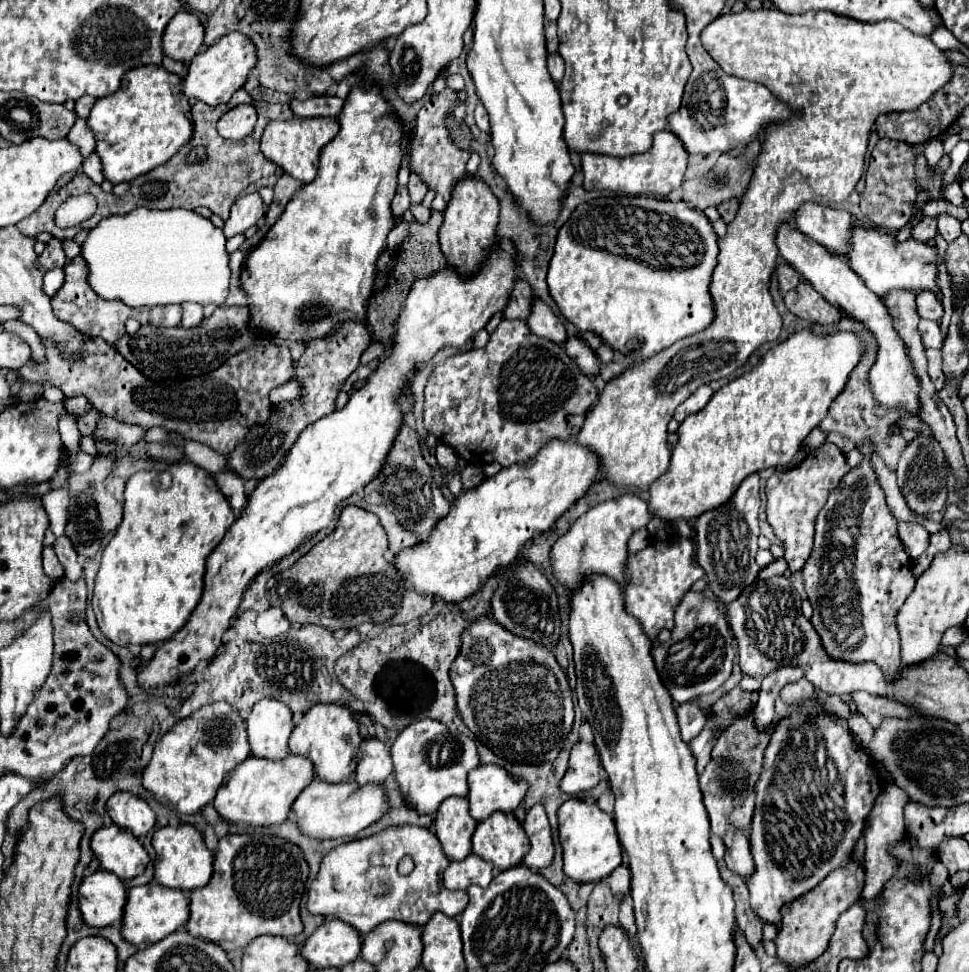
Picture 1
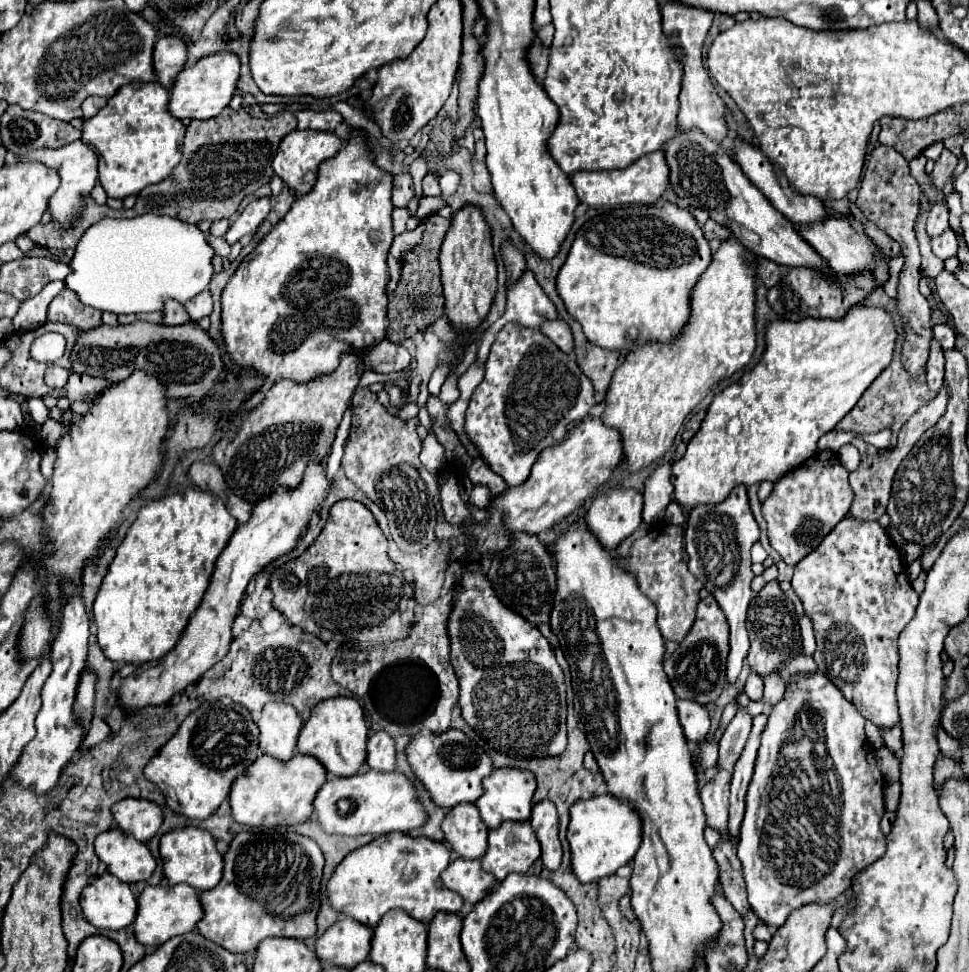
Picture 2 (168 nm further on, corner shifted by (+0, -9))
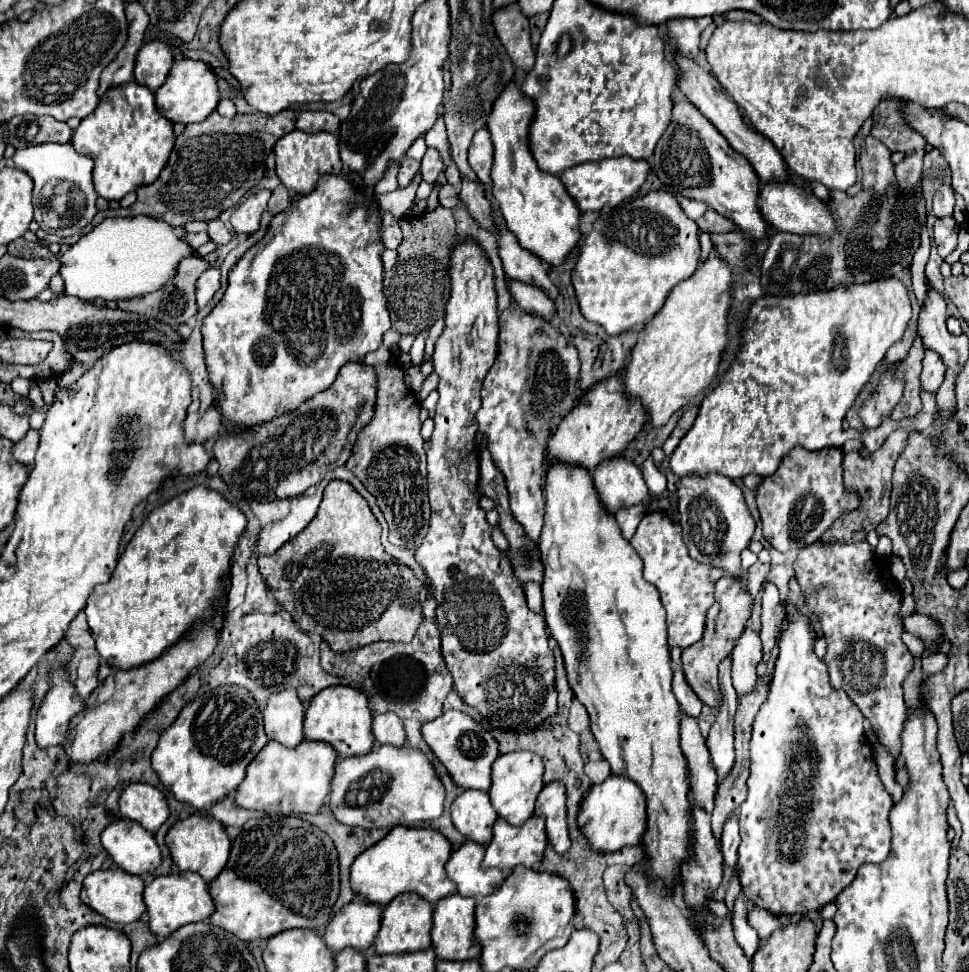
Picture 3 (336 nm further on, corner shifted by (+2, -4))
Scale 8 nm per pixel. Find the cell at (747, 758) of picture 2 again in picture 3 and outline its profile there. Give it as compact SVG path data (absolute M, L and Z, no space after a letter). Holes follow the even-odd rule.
M734 817L730 823L724 825L722 831L722 841L720 841L720 853L724 859L724 865L734 867L738 861L738 845L740 845L740 835L738 835L738 819Z

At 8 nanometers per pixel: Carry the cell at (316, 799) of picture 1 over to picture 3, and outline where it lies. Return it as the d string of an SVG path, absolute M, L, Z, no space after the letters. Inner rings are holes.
M380 745L364 755L336 761L330 807L340 823L352 827L392 829L394 825L414 825L442 815L444 785L430 757L418 747Z

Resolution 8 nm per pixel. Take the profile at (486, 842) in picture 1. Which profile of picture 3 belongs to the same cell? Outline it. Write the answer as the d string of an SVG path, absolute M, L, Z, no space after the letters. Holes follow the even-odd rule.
M534 815L528 823L512 827L498 819L494 823L494 839L486 847L482 867L498 867L504 871L514 869L516 865L534 867L544 857L548 845L544 817Z

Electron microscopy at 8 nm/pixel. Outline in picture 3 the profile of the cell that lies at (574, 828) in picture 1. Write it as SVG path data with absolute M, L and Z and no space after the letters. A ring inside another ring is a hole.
M610 775L606 781L592 785L590 795L582 801L578 825L594 851L620 851L622 847L638 845L646 831L646 797L628 777Z

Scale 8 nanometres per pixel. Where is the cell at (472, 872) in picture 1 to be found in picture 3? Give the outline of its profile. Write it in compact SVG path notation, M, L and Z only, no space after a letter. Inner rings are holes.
M466 841L450 855L446 873L458 885L458 893L462 897L484 897L504 883L506 875L496 869L482 869L482 859L484 845L476 841Z

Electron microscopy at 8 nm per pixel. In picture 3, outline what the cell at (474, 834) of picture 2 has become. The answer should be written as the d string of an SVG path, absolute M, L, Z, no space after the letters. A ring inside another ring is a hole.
M462 791L452 803L454 827L470 841L488 845L492 841L492 825L498 819L488 803L486 791Z

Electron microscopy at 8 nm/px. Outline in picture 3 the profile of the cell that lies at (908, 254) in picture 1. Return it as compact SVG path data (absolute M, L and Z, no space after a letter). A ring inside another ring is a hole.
M770 181L770 183L762 185L762 189L760 189L760 211L762 211L764 221L770 227L776 227L776 231L828 237L836 229L834 217L828 211L828 207L818 197L814 197L812 193L806 193L800 185L794 185L794 183Z

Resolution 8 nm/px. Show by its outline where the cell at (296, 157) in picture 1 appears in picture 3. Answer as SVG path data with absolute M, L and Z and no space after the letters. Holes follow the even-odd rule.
M292 131L276 141L274 153L276 153L276 175L280 177L282 185L286 185L290 191L296 191L298 195L308 195L316 187L316 181L322 175L342 173L342 161L338 155L338 139L332 133L308 135L302 131Z

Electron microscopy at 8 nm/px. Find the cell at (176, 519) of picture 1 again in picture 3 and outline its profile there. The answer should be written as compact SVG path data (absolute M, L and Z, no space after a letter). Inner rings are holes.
M194 487L162 507L154 509L132 541L120 555L112 579L96 585L84 607L88 627L96 639L96 649L102 659L114 669L132 669L158 659L168 647L178 643L196 623L206 621L226 599L226 579L230 561L240 535L246 529L246 515L238 505L226 501L218 491Z

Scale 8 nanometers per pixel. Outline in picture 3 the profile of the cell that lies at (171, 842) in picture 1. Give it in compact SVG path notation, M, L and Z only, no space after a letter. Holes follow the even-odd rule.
M190 815L182 821L176 821L166 833L166 845L180 871L196 871L206 881L212 881L220 875L230 853L230 839L224 831L224 825L214 817L208 819L202 815Z

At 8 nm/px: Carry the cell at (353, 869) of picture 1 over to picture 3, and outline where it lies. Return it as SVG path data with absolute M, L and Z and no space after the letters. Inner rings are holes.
M398 825L380 843L356 857L350 871L350 883L358 895L382 907L388 905L396 895L406 891L414 891L426 901L436 903L442 897L456 893L456 883L452 883L444 871L450 853L452 845L440 831Z

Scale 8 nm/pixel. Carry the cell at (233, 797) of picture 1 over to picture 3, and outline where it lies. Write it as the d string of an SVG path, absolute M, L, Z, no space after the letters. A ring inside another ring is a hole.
M304 739L298 747L288 749L282 743L270 741L248 765L246 779L236 791L236 805L266 813L318 813L330 795L330 781L334 777L336 751L328 743Z

